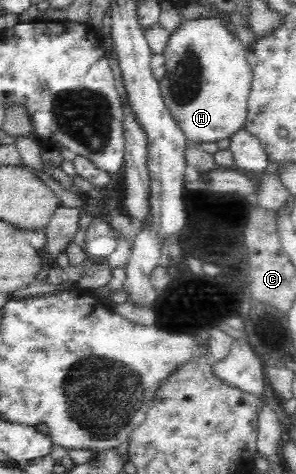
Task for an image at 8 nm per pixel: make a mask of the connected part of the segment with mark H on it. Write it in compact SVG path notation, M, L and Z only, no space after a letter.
M205 17L192 21L184 20L181 27L171 33L165 49L163 54L167 71L162 80L159 80L160 96L174 123L178 125L178 130L184 133L186 146L200 146L204 142L226 140L244 129L253 72L247 60L248 52L238 38L222 25L221 19Z

